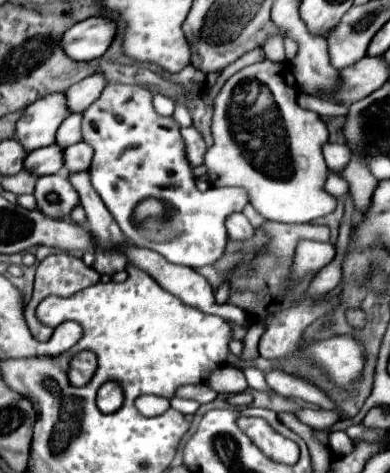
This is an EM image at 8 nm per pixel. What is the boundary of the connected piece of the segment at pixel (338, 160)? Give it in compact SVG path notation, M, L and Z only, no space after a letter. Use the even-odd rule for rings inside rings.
M325 143L323 145L323 155L329 171L339 173L351 159L351 149L341 143Z

